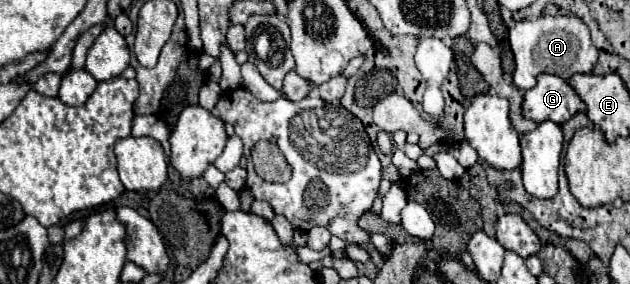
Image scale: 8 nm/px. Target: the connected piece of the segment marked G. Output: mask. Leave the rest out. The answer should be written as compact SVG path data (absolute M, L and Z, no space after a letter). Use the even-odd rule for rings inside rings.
M539 74L537 84L523 96L523 116L535 122L567 122L573 114L583 112L585 104L567 80L553 74Z

